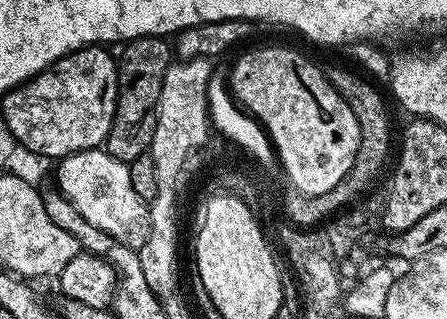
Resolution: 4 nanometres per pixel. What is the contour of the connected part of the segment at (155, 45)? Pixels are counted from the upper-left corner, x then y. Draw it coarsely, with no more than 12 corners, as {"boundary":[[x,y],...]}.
{"boundary":[[164,37],[126,41],[105,150],[130,162],[153,142],[173,63]]}

